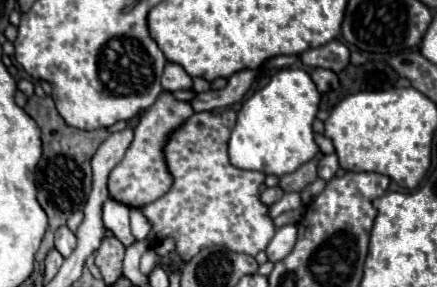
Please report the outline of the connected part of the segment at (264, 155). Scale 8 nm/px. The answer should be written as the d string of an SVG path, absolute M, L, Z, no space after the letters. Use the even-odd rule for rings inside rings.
M282 69L274 73L268 85L246 99L238 111L238 121L228 143L230 163L238 169L264 171L266 175L278 177L296 171L320 151L312 131L318 105L320 93L306 71Z

